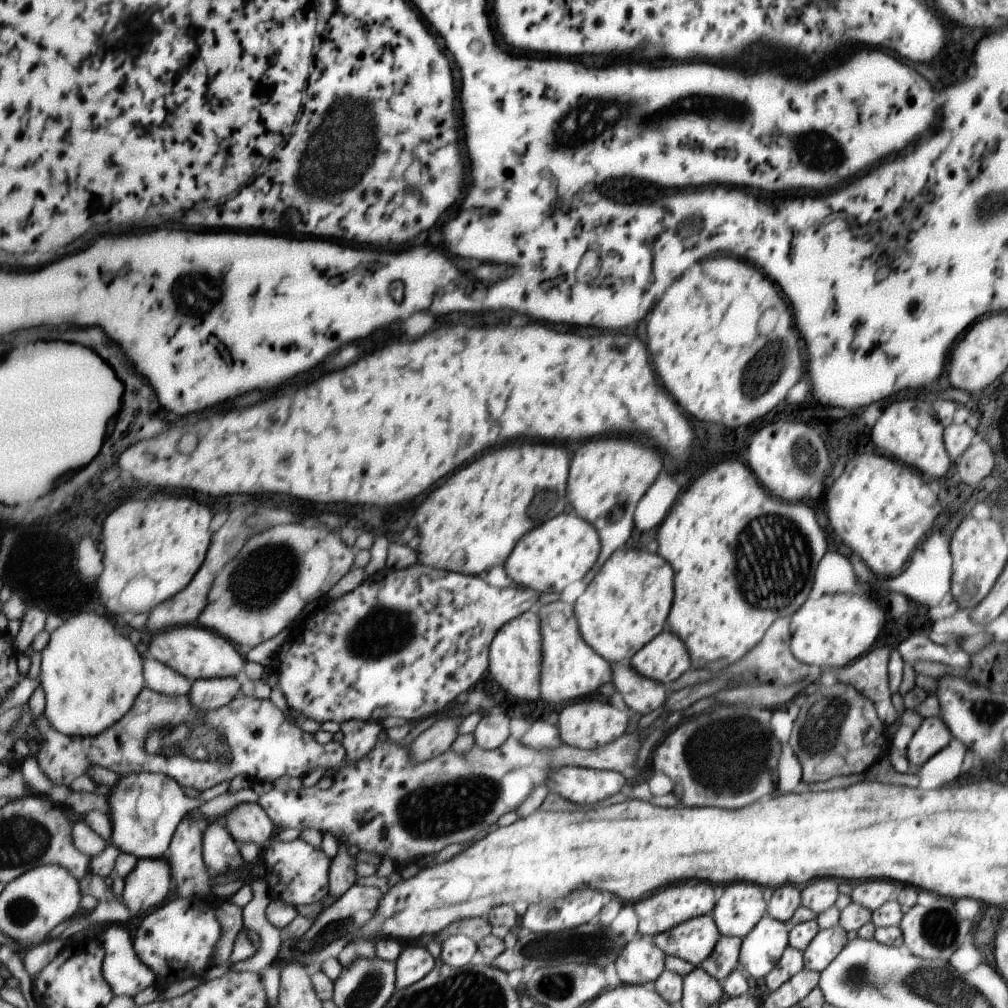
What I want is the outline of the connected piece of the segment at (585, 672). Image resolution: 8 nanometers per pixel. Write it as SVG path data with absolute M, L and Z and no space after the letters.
M558 600L541 605L538 611L538 617L543 618L543 682L538 682L538 690L543 690L543 694L540 700L549 704L571 702L593 694L598 686L610 682L610 663L582 638L571 604Z

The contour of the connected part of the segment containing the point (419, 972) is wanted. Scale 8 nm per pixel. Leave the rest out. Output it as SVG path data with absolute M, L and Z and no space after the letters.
M405 944L405 948L397 958L397 964L396 988L403 990L423 980L437 966L437 960L429 950Z

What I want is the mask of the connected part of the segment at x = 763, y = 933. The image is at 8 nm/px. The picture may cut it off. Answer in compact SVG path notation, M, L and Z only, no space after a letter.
M767 915L743 937L739 964L751 978L765 977L777 965L788 944L788 925Z

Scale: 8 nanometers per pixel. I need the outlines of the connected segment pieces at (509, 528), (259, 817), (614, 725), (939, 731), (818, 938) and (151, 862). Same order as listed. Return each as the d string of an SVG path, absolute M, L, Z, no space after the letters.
M511 444L493 450L491 454L483 454L483 458L475 458L471 466L463 466L459 474L451 474L447 482L433 490L433 494L425 500L425 504L417 512L419 530L423 534L423 542L419 546L421 562L437 568L455 566L455 572L461 574L479 574L491 566L504 564L513 544L535 525L549 521L565 512L567 492L567 452L557 444Z
M252 802L235 805L224 815L224 823L239 844L257 842L264 848L269 846L278 830L270 814Z
M579 700L567 704L556 722L559 738L562 744L578 749L598 749L609 745L617 736L621 737L626 732L628 716L624 710L617 710L607 702L599 700Z
M940 715L924 717L907 745L907 760L921 766L929 756L950 744L953 736Z
M838 924L828 929L819 929L802 952L804 968L818 973L823 971L846 945L848 940L845 934L846 930Z
M168 857L146 858L139 860L139 864L135 866L135 870L127 876L127 884L123 890L122 900L127 905L131 914L139 916L141 913L148 914L156 910L165 902L165 896L169 894L171 885L174 884L172 876L172 866L167 862Z

